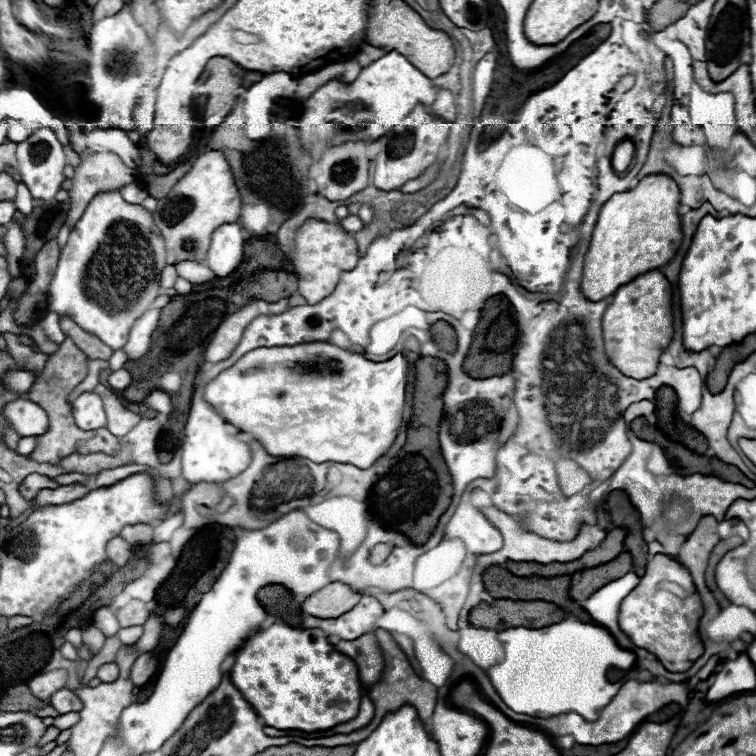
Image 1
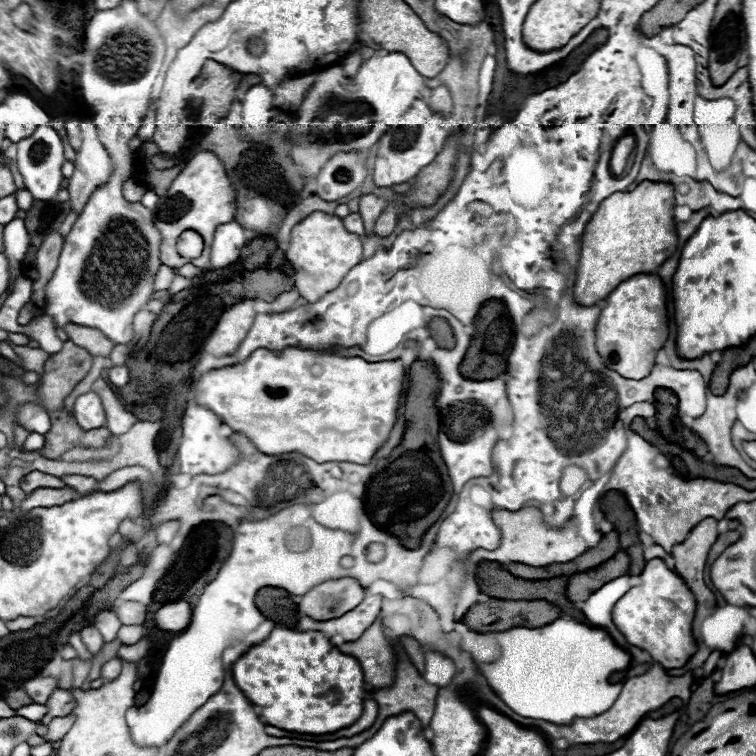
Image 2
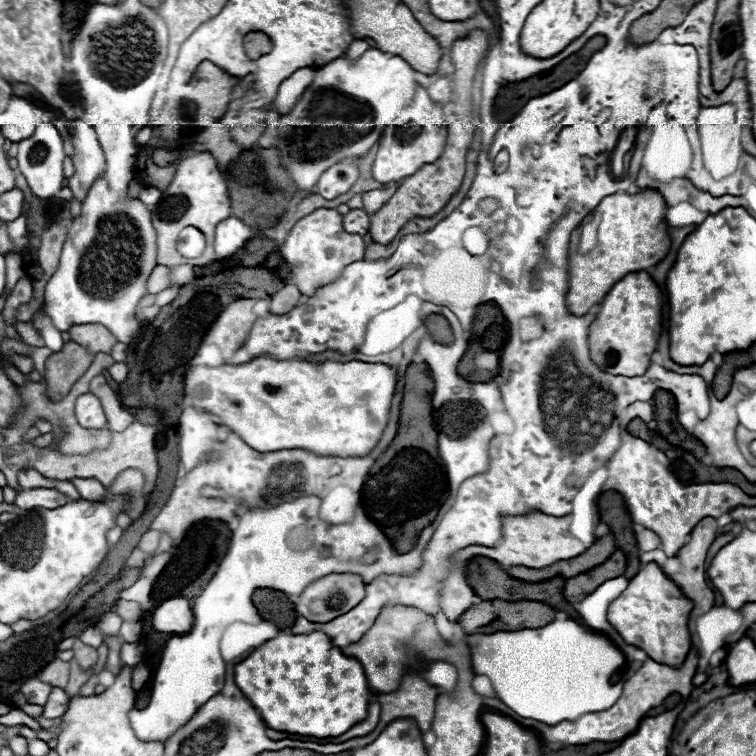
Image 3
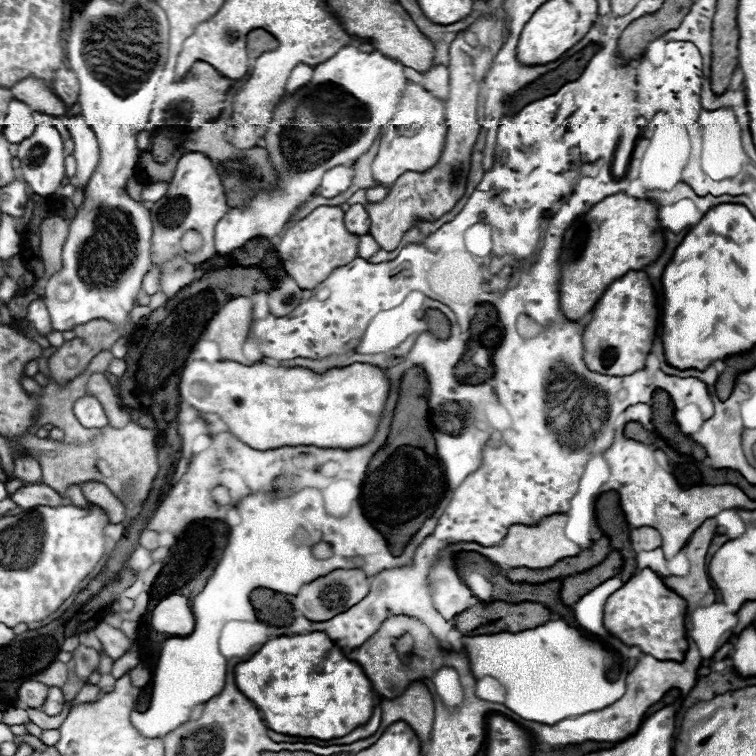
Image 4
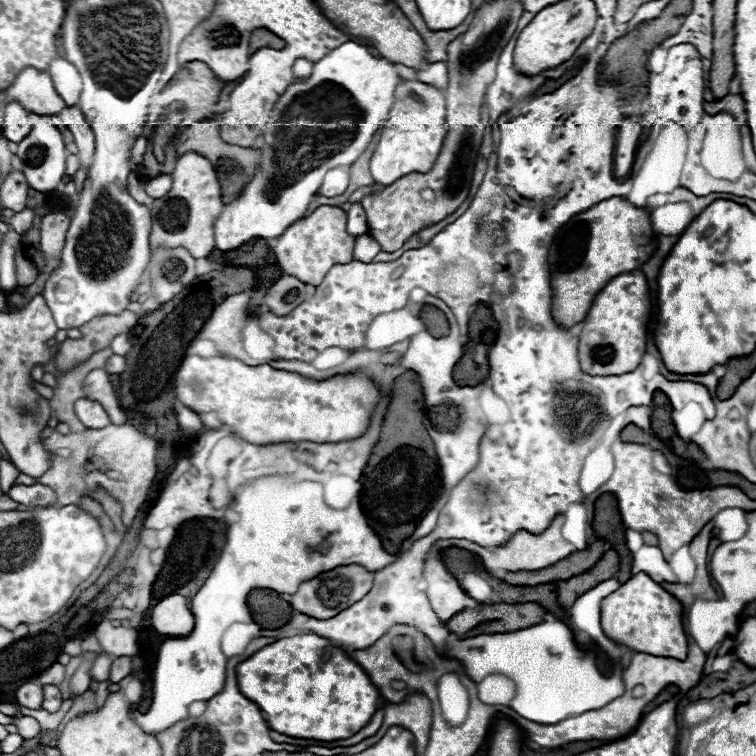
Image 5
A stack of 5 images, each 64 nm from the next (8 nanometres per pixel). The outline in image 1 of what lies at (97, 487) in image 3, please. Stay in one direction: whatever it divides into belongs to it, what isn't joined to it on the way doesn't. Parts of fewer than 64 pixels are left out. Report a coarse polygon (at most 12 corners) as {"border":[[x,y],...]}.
{"border":[[60,474],[54,480],[58,484],[88,484],[82,474]]}

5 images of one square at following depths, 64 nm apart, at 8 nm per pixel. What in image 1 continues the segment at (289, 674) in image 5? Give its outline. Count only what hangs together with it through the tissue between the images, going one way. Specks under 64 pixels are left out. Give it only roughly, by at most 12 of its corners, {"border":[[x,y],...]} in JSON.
{"border":[[272,624],[230,678],[266,726],[356,718],[354,660],[318,628]]}

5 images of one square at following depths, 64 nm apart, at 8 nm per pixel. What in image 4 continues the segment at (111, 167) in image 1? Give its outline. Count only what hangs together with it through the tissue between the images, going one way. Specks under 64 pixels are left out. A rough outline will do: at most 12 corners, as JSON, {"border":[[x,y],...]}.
{"border":[[62,116],[74,140],[74,186],[86,186],[98,164],[98,142],[80,116]]}

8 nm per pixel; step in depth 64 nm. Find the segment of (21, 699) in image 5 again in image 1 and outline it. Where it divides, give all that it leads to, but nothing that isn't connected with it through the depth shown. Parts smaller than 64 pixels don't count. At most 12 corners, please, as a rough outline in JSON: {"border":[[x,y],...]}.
{"border":[[66,670],[34,676],[30,692],[40,700],[64,688]]}

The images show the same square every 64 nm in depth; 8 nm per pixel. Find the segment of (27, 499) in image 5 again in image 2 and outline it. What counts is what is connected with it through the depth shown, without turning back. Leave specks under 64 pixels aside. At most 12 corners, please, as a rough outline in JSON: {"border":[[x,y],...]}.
{"border":[[38,488],[20,508],[62,506],[80,494],[72,488]]}

